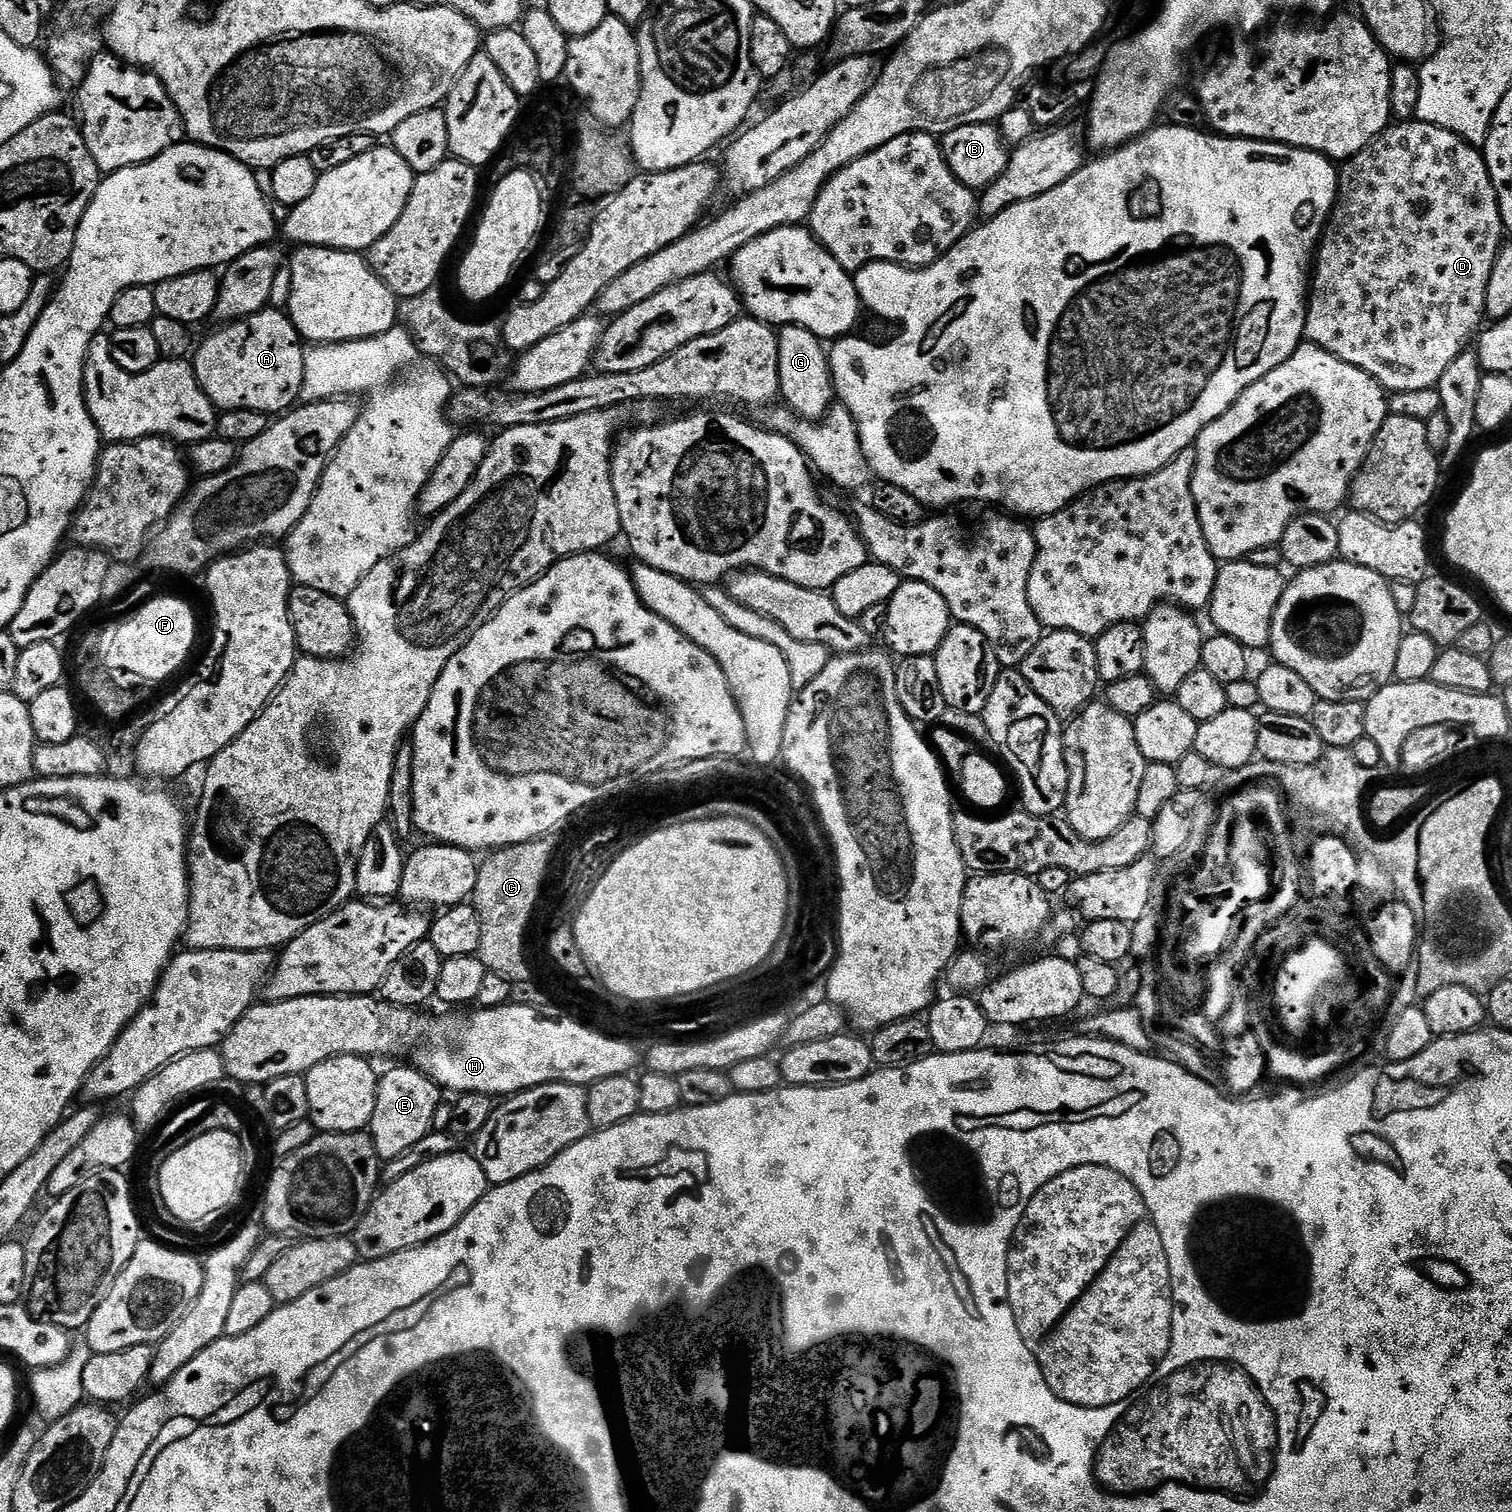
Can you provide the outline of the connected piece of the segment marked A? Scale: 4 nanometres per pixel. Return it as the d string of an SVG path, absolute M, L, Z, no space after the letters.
M269 306L258 314L247 316L244 320L225 323L213 336L206 337L201 344L199 341L194 352L196 377L202 390L212 399L217 409L245 408L269 414L283 414L300 400L305 345L302 343L300 331L292 325L291 315L287 311L275 312L274 308Z

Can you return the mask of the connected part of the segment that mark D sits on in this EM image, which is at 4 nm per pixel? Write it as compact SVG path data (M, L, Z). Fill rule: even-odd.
M1413 118L1385 128L1384 133L1369 142L1367 148L1343 161L1338 175L1340 185L1336 191L1336 204L1324 225L1324 234L1314 253L1314 267L1310 272L1310 291L1306 296L1304 313L1304 340L1334 354L1334 358L1342 358L1342 362L1350 362L1350 366L1358 366L1358 370L1373 376L1389 393L1435 388L1442 374L1446 374L1446 366L1450 366L1450 362L1454 362L1454 358L1458 358L1458 354L1469 347L1481 327L1490 270L1494 270L1496 256L1502 247L1500 239L1506 236L1484 153L1450 130Z

